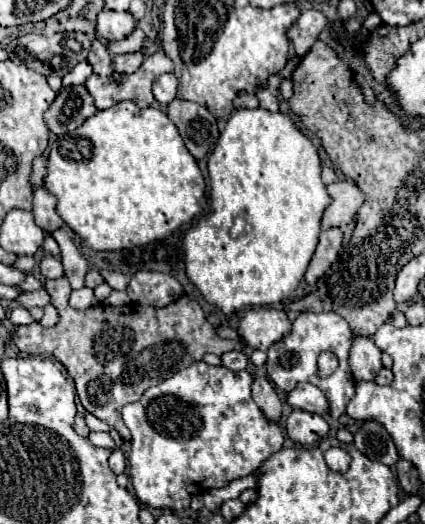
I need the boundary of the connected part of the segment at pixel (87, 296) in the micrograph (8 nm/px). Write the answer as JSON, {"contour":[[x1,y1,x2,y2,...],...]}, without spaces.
{"contour":[[82,287,80,291,72,291,70,305,74,309,88,309,94,307,94,291,90,287]]}

